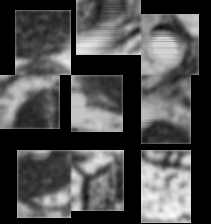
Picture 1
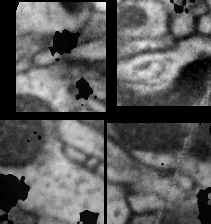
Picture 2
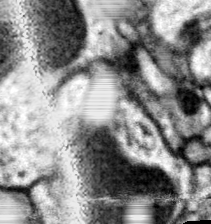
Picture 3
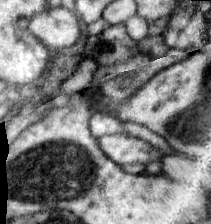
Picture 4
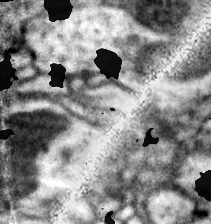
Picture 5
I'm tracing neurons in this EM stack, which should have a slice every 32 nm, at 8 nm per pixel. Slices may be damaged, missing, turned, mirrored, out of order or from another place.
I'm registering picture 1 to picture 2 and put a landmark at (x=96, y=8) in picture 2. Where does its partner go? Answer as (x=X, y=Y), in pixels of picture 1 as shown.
(x=191, y=36)

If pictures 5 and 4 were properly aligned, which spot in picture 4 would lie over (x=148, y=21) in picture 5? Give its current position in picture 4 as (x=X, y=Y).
(x=77, y=220)

